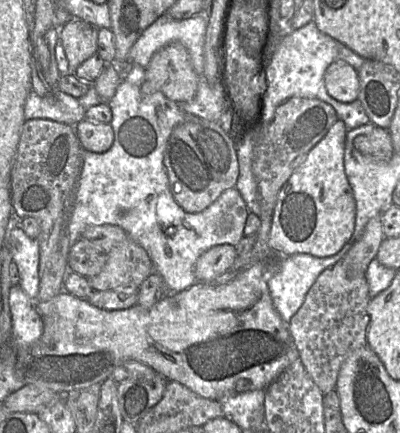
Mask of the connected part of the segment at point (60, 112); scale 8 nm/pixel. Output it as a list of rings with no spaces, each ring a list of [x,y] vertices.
[[[49,29],[44,38],[50,52],[50,65],[44,78],[51,90],[47,96],[39,96],[33,90],[27,96],[24,105],[24,118],[49,119],[61,122],[70,126],[85,119],[85,110],[100,104],[103,100],[99,97],[93,85],[85,95],[76,99],[61,91],[56,85],[60,78],[60,72],[55,60],[55,46],[59,39],[59,29]]]

